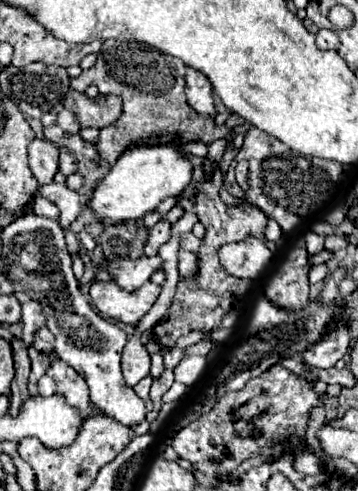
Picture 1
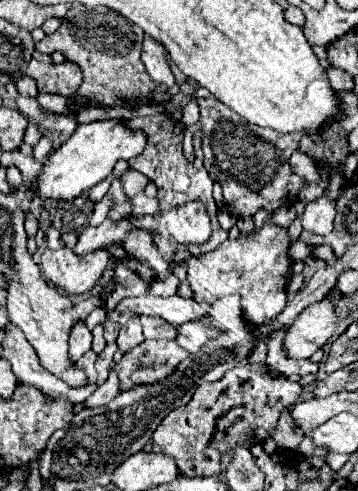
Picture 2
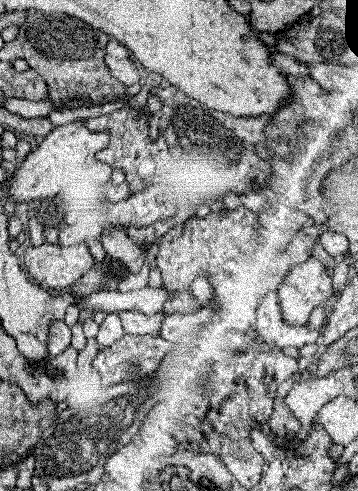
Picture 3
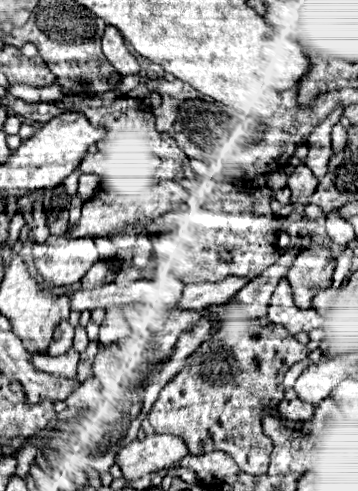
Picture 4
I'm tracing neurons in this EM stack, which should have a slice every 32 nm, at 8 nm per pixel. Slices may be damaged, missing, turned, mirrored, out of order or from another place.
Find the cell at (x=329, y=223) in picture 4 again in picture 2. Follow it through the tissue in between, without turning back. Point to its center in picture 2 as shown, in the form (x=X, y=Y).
(x=351, y=280)

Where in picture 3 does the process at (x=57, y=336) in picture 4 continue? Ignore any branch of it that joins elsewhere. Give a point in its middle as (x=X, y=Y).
(x=60, y=337)

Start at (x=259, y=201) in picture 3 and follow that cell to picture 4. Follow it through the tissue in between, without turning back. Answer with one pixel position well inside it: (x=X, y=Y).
(x=275, y=181)

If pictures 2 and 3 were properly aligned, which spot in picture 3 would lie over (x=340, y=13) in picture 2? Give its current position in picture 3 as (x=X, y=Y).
(x=292, y=1)

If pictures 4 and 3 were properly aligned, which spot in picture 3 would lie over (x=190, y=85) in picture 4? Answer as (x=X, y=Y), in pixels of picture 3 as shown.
(x=183, y=90)

